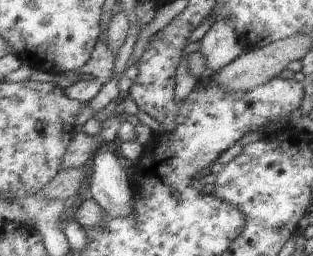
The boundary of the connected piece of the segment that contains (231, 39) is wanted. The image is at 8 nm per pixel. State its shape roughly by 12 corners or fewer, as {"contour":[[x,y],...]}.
{"contour":[[228,19],[214,23],[201,43],[209,76],[245,49]]}

